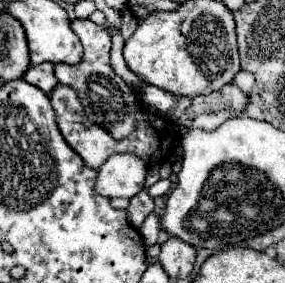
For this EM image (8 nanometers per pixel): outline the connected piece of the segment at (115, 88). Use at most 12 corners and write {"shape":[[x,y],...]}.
{"shape":[[73,20],[79,64],[55,64],[89,120],[125,138],[137,98],[109,64],[111,38]]}

